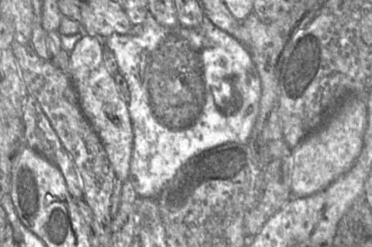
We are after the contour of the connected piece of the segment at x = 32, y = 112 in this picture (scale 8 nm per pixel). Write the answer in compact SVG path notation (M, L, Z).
M30 93L23 106L22 121L25 127L26 146L60 169L80 214L88 224L92 224L95 216L83 200L83 190L74 161L64 148L39 101Z

